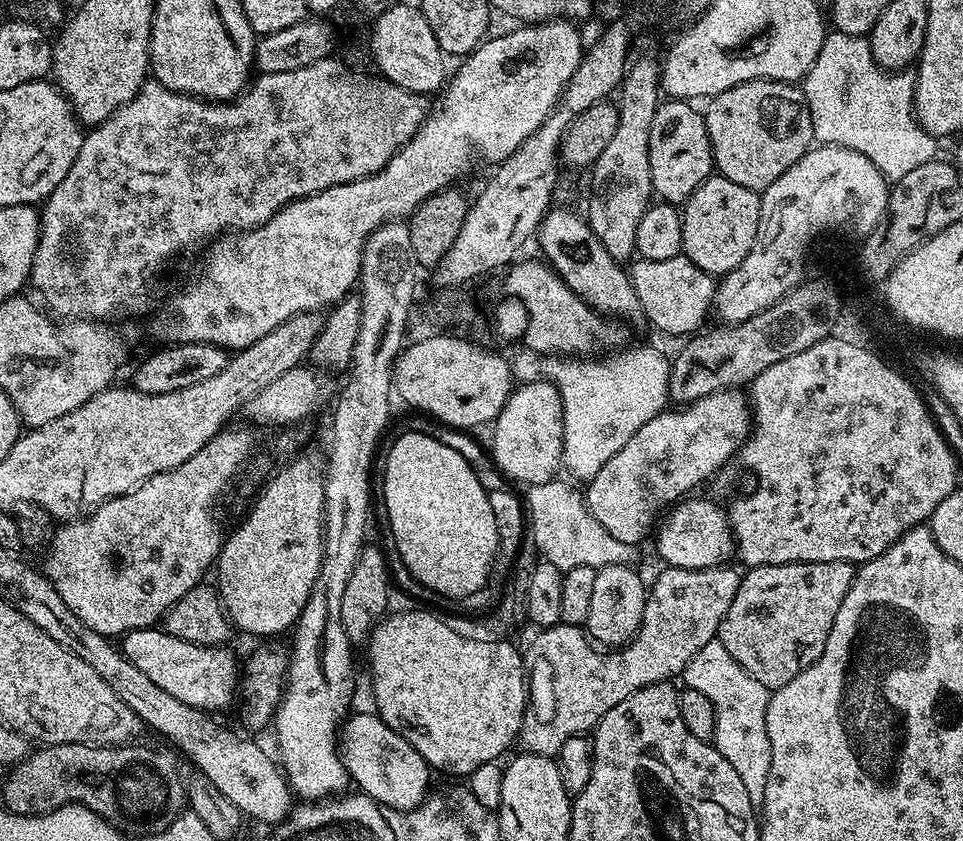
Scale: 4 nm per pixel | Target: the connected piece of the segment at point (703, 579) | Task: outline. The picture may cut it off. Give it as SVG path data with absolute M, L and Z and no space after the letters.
M732 566L719 568L670 568L661 567L656 581L651 581L648 601L644 607L644 621L640 629L627 644L615 650L601 650L586 635L583 627L574 624L558 623L552 628L537 631L536 641L532 644L532 653L527 653L526 660L530 671L526 676L528 685L528 703L524 710L524 721L520 727L518 744L525 753L534 756L557 757L566 738L583 736L591 733L597 722L622 698L630 698L638 690L651 684L663 684L679 677L686 662L706 646L706 642L717 639L720 623L738 594L741 573Z

